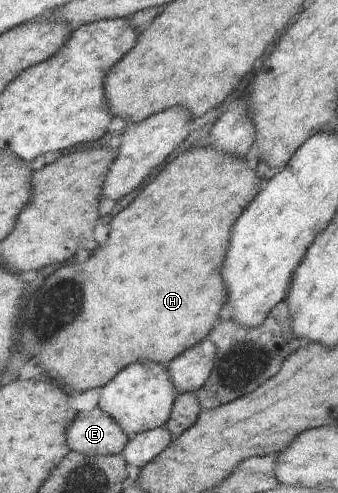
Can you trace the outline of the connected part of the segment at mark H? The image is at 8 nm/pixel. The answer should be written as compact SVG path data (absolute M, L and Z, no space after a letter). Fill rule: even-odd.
M210 146L203 149L189 148L173 158L171 162L167 162L151 182L145 183L145 187L135 200L111 218L109 224L113 230L111 230L109 242L103 246L103 250L99 250L97 254L93 254L85 262L75 262L75 264L67 264L67 266L59 268L55 274L51 274L45 280L45 284L39 290L29 294L25 308L21 310L21 316L19 316L19 324L17 324L21 352L25 356L37 360L39 366L43 366L47 374L53 375L53 372L59 374L59 378L51 376L49 379L53 382L57 380L55 383L71 394L73 391L87 392L92 388L103 388L111 383L115 376L119 375L119 372L136 363L156 363L159 365L170 363L172 359L182 355L191 346L206 339L212 324L218 322L218 312L226 303L226 285L223 285L223 280L219 278L219 266L221 266L221 260L225 258L223 252L227 246L229 228L259 190L256 188L258 185L257 170L247 167L242 159L224 156L222 153L211 149Z

